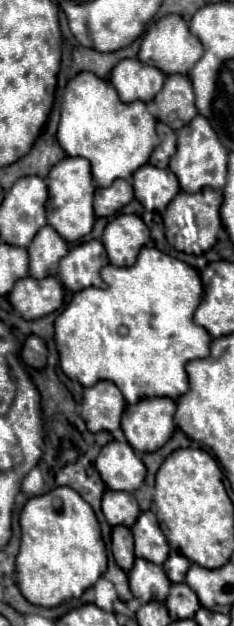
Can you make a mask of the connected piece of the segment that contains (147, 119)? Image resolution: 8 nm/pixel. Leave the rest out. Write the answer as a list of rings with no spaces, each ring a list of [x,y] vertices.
[[[84,71],[66,85],[56,137],[70,157],[84,157],[90,161],[92,177],[98,187],[108,187],[114,179],[130,179],[142,163],[148,163],[150,153],[158,145],[154,127],[156,119],[142,101],[122,103],[108,81]]]

